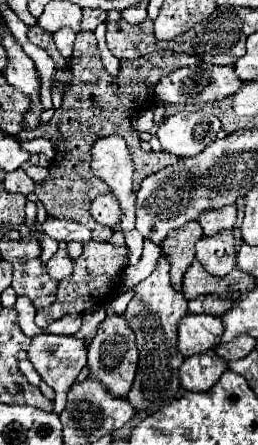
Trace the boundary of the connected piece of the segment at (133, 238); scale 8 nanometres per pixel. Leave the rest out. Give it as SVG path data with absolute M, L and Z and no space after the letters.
M133 229L133 231L125 233L125 243L131 247L131 249L129 249L129 251L131 251L131 255L129 255L129 263L131 263L131 265L135 265L135 263L141 259L141 251L143 251L143 237L141 237L141 233L139 233L137 229Z

